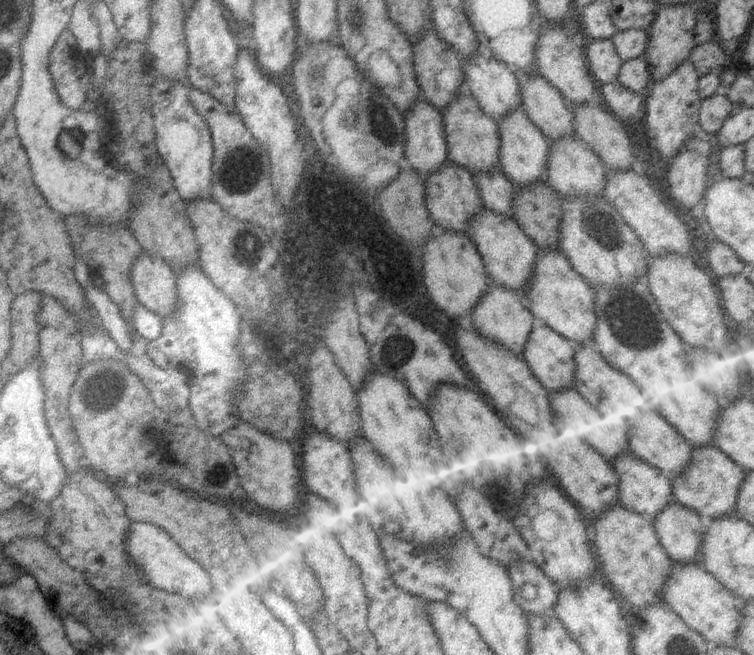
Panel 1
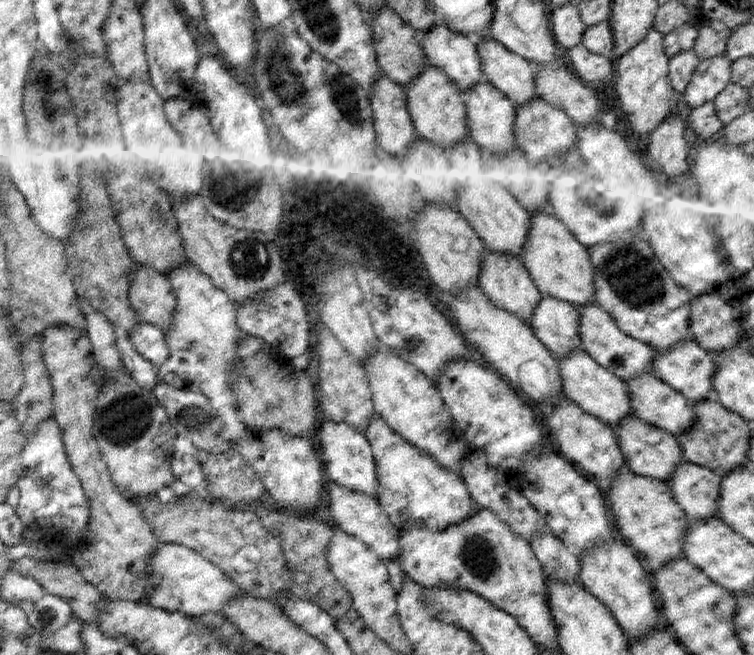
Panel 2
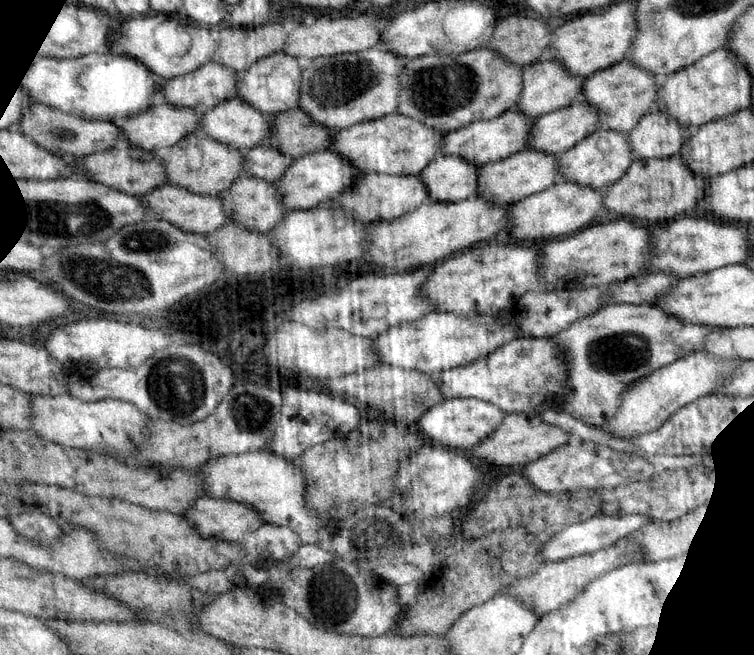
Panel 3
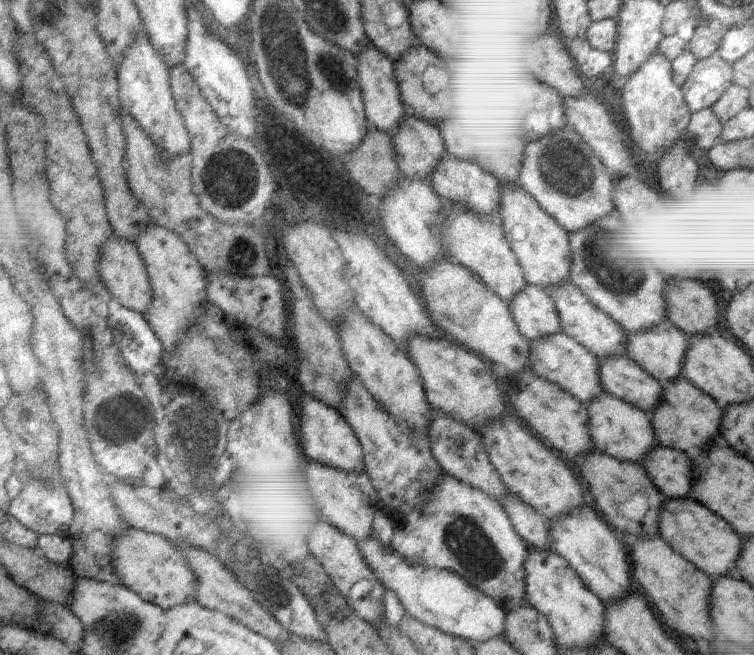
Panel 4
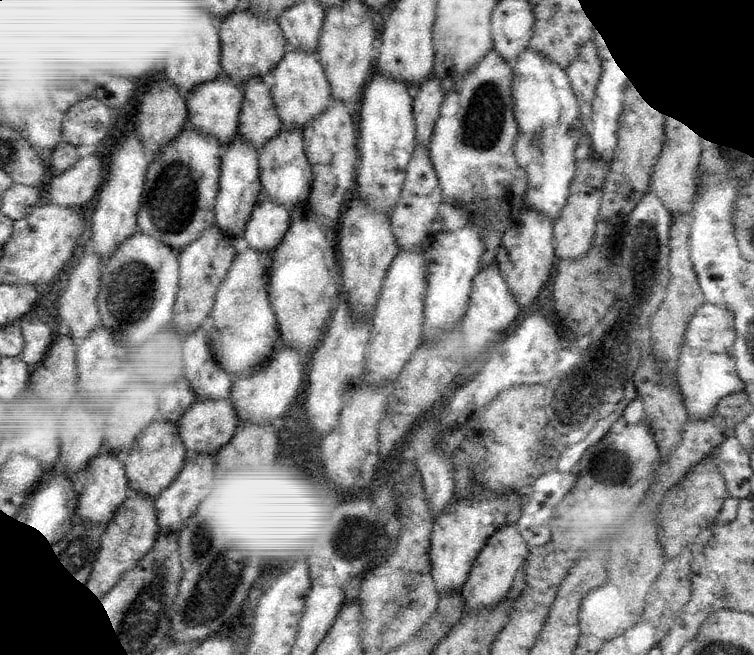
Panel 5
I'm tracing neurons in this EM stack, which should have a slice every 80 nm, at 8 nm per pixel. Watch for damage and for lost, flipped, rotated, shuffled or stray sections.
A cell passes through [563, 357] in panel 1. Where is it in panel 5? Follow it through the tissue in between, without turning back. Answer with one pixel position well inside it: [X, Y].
[269, 221]

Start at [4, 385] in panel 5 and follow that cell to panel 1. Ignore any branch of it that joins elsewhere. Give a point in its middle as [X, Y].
[604, 62]

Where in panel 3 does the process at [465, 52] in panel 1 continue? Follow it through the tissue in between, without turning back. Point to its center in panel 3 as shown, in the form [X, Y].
[63, 133]

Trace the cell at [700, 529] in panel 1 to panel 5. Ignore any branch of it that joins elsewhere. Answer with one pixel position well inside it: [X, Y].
[301, 23]

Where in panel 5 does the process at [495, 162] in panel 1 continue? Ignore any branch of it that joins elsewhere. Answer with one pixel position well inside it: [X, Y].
[157, 455]

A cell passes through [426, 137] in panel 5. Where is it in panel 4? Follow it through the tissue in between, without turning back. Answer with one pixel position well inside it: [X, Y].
[534, 531]

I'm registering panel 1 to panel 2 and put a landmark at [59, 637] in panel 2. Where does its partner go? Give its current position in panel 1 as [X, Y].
[12, 599]

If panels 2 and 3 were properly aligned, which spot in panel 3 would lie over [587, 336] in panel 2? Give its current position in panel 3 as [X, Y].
[483, 153]

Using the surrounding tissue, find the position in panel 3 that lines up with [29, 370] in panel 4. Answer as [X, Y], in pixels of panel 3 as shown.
[246, 652]

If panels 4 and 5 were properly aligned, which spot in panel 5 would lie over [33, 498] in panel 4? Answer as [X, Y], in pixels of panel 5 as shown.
[727, 485]

